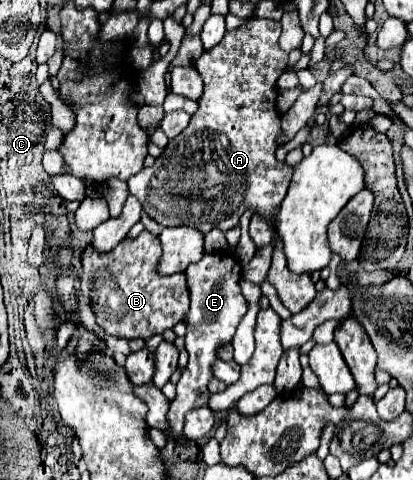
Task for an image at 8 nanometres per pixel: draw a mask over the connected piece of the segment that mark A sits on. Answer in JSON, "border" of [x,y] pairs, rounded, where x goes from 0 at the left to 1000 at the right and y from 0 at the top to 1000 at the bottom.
{"border":[[[613,35],[579,60],[550,65],[521,102],[477,123],[472,140],[496,173],[496,194],[482,206],[482,231],[462,244],[453,269],[409,294],[395,319],[375,331],[370,348],[346,348],[308,377],[312,402],[337,415],[346,440],[385,469],[453,469],[487,485],[521,473],[550,481],[579,465],[593,435],[632,444],[661,469],[666,435],[676,435],[676,419],[685,419],[709,365],[709,348],[666,331],[671,285],[680,281],[680,244],[666,227],[671,165],[695,140],[695,110],[671,94],[676,73],[676,44]]]}

